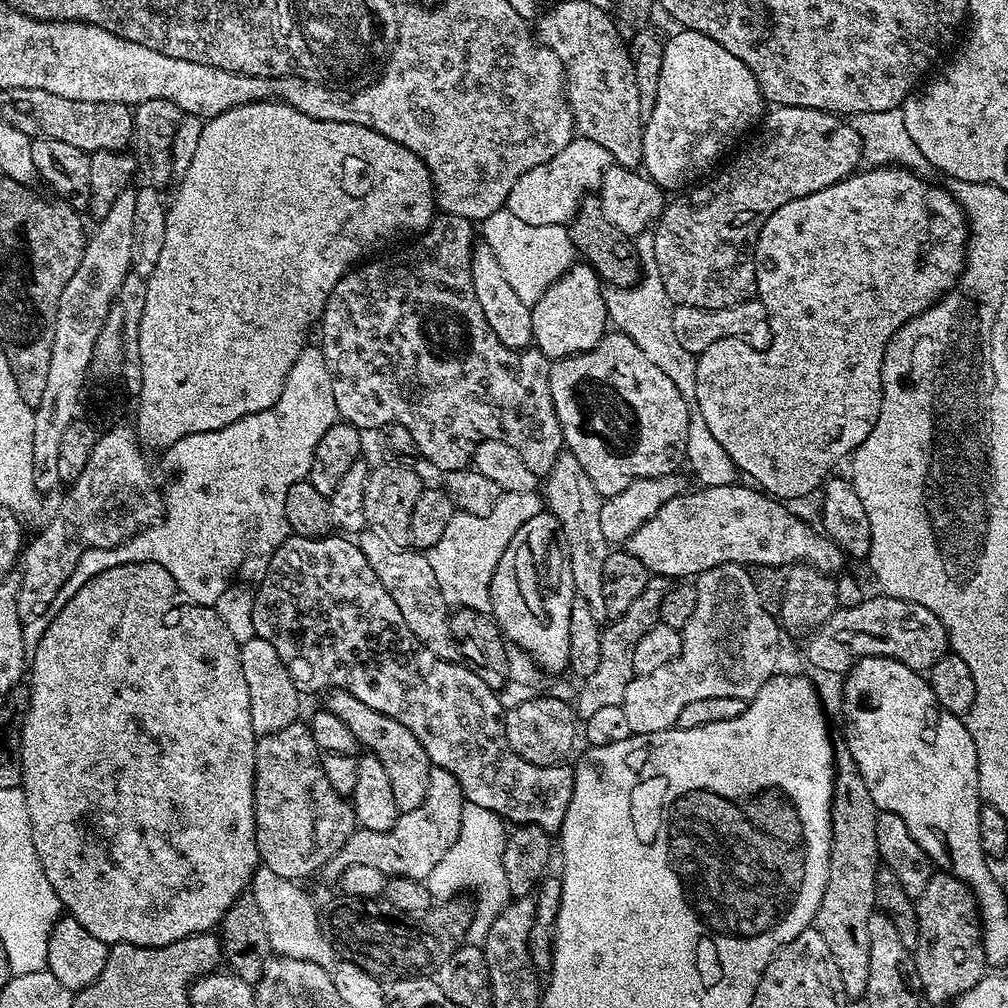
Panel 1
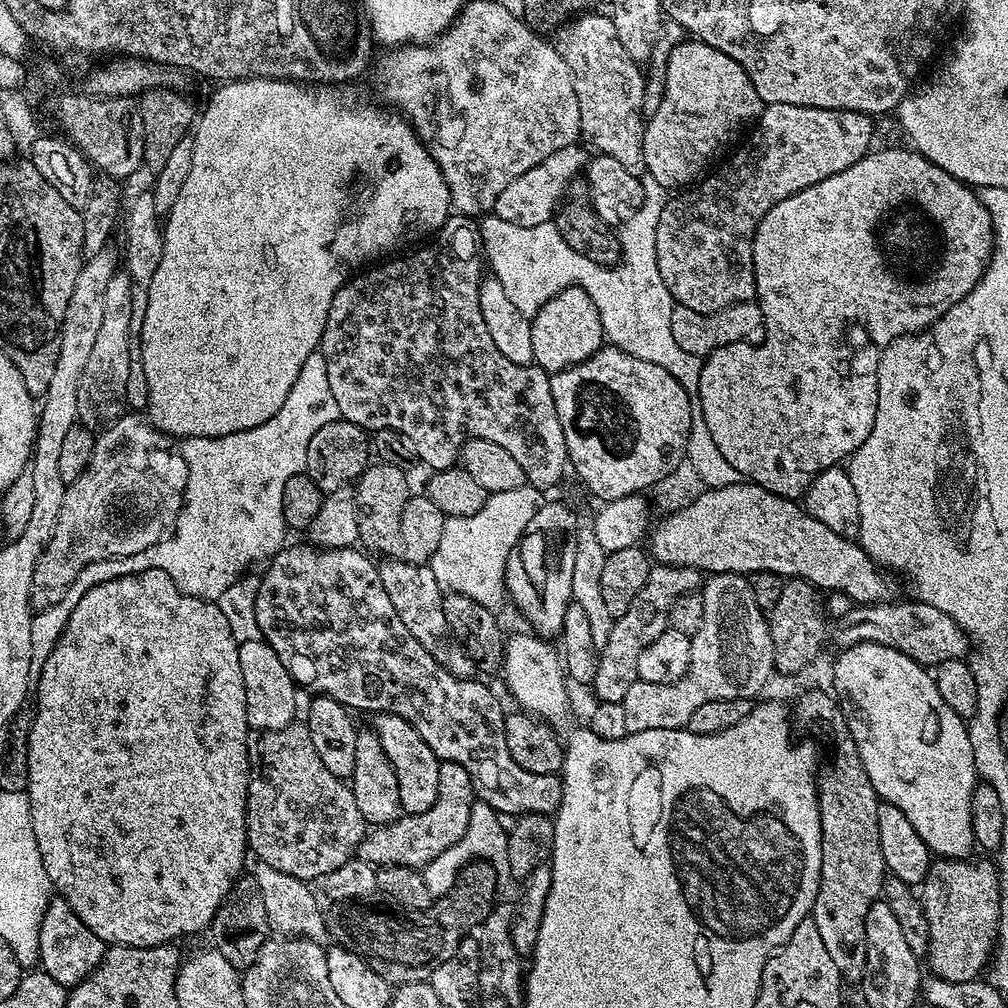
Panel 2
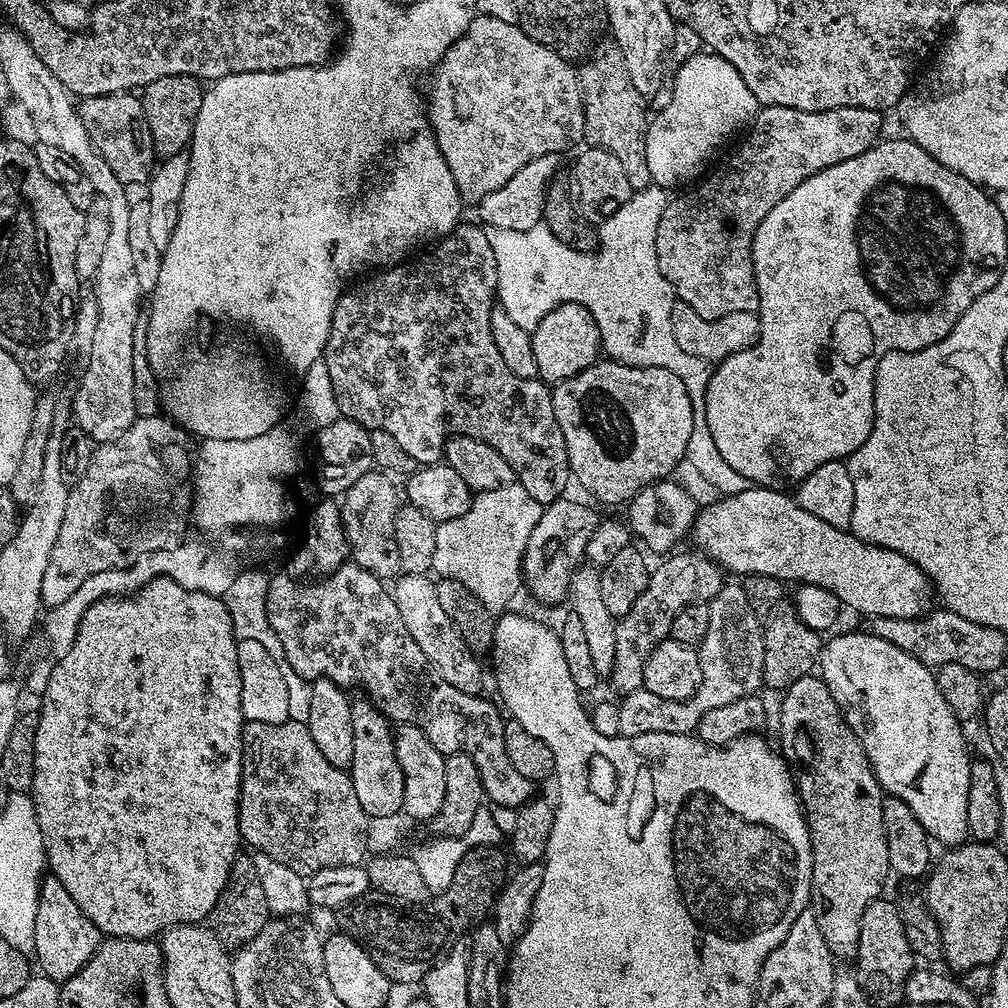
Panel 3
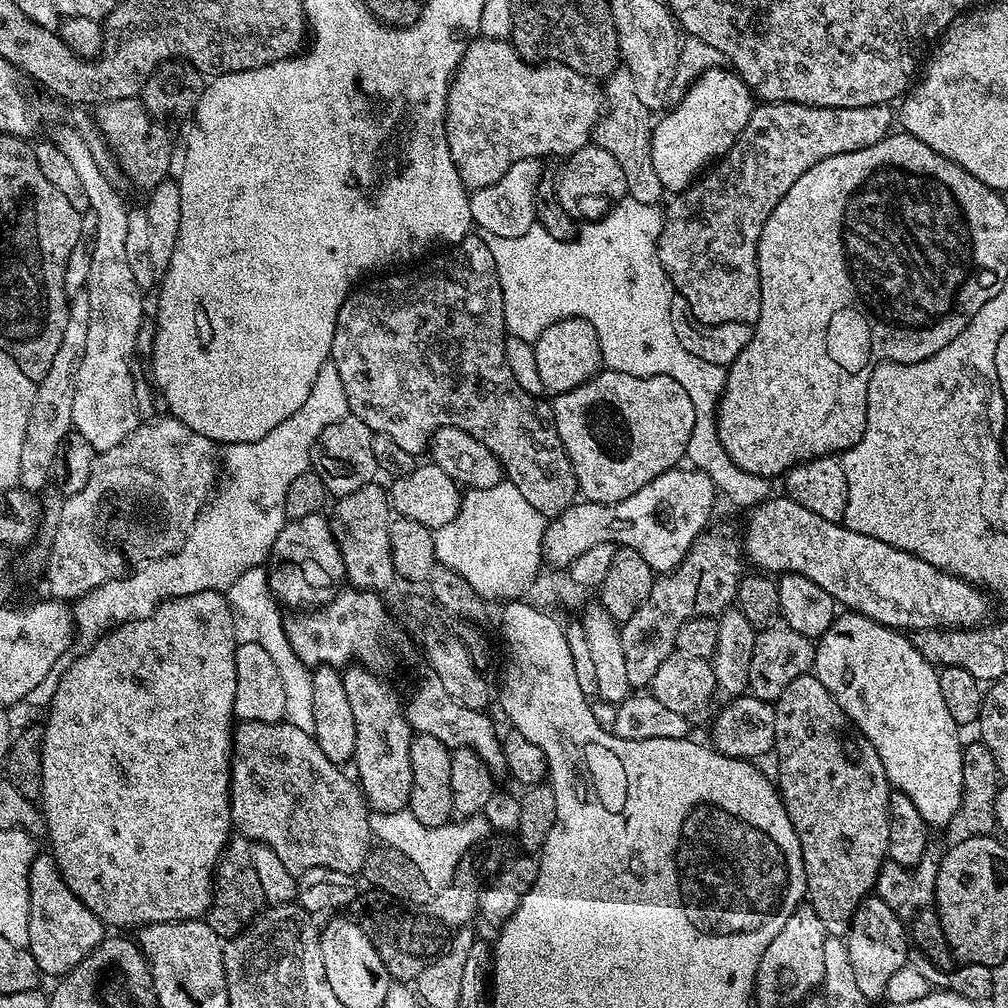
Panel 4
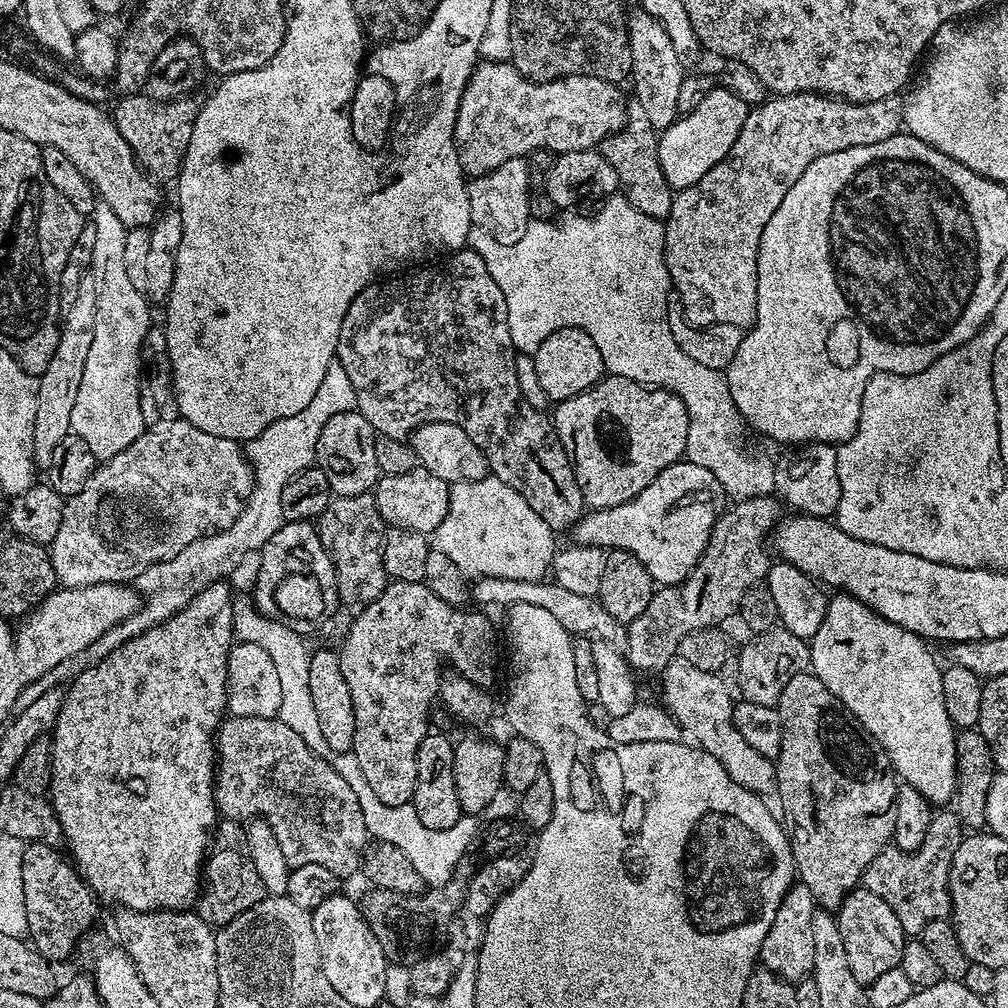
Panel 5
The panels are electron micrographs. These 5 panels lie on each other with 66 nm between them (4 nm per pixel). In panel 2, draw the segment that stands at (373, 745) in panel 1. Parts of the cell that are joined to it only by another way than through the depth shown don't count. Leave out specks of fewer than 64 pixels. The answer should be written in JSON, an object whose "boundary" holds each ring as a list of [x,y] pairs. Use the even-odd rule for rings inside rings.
{"boundary":[[[377,712],[371,717],[370,727],[378,734],[378,742],[382,742],[382,750],[386,750],[386,758],[390,758],[390,766],[394,766],[394,774],[398,774],[398,790],[400,791],[400,807],[407,815],[420,816],[438,798],[438,770],[441,760],[426,746],[422,734],[406,722],[406,718],[398,718],[398,714]]]}

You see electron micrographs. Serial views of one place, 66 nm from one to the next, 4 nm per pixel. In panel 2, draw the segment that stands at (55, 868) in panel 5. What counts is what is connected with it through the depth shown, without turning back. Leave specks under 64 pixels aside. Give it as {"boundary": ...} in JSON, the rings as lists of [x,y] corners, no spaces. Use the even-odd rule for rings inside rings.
{"boundary":[[[59,898],[49,900],[46,914],[42,914],[42,930],[40,931],[38,964],[43,972],[50,974],[50,978],[54,978],[54,982],[71,990],[96,971],[105,951],[104,940],[98,938],[98,934],[94,934],[94,930],[90,930],[90,926],[86,926],[86,922],[82,922],[82,918],[78,918],[78,914],[74,914],[74,910],[70,910],[70,906],[65,900]]]}

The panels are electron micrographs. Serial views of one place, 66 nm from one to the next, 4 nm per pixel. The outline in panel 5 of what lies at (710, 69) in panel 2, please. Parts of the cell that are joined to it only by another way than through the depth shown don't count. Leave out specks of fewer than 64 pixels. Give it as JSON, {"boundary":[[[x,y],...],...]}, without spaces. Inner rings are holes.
{"boundary":[[[719,86],[713,89],[713,92],[712,89],[705,91],[692,112],[681,115],[659,133],[658,162],[662,166],[662,174],[666,174],[666,182],[674,190],[694,186],[706,170],[718,166],[718,162],[730,154],[730,146],[734,146],[742,130],[742,122],[746,122],[748,117],[750,108],[742,102],[742,98]]]}

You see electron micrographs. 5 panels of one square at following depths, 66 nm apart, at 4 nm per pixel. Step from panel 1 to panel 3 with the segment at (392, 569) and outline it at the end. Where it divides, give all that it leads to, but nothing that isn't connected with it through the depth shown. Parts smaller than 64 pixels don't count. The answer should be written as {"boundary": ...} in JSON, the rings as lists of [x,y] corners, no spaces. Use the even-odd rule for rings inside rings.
{"boundary":[[[401,574],[395,577],[395,584],[396,588],[393,587],[391,593],[398,606],[398,614],[402,614],[402,622],[406,625],[406,630],[410,630],[410,638],[418,642],[422,654],[426,654],[426,658],[436,667],[436,673],[457,690],[475,696],[481,695],[485,691],[484,672],[476,661],[479,660],[477,653],[469,650],[454,622],[450,622],[450,614],[442,610],[438,602],[436,580],[428,574],[423,576]]]}

